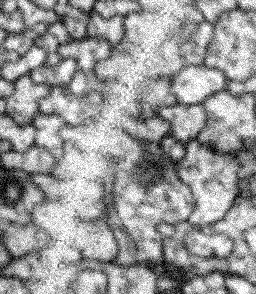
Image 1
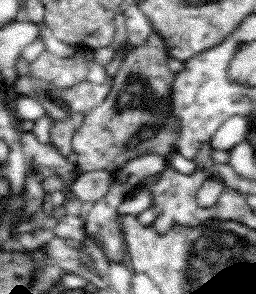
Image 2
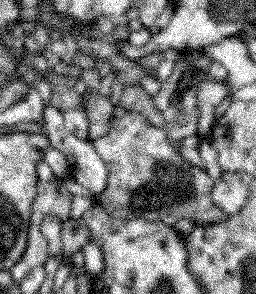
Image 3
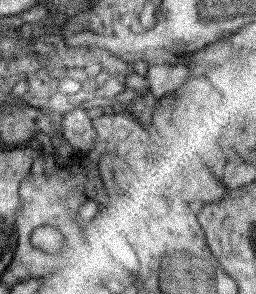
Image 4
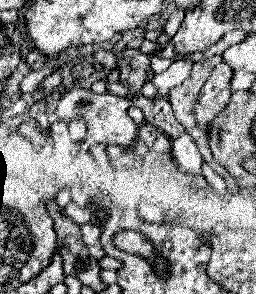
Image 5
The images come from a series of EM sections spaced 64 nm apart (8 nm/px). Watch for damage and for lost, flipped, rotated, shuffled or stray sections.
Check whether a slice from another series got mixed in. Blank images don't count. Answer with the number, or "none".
1

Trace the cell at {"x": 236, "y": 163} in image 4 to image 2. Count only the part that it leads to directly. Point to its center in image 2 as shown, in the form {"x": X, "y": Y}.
{"x": 139, "y": 27}

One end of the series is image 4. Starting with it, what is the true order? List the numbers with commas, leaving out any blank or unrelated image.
4, 2, 3, 5

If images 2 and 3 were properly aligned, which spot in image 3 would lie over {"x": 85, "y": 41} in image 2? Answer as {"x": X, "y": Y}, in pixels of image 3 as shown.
{"x": 227, "y": 132}

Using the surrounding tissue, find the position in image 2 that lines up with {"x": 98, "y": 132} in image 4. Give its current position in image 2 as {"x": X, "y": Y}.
{"x": 94, "y": 165}

